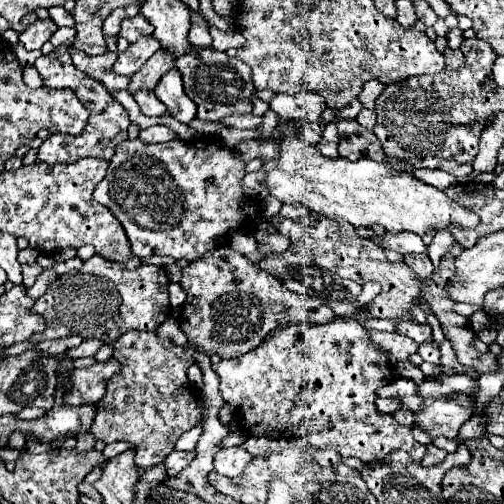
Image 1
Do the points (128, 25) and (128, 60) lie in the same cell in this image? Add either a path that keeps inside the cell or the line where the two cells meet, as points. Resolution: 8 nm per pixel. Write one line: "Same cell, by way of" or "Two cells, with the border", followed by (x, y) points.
Two cells, with the border (130, 44), (135, 43), (135, 41), (137, 41), (137, 39), (140, 39), (141, 37), (152, 35)

